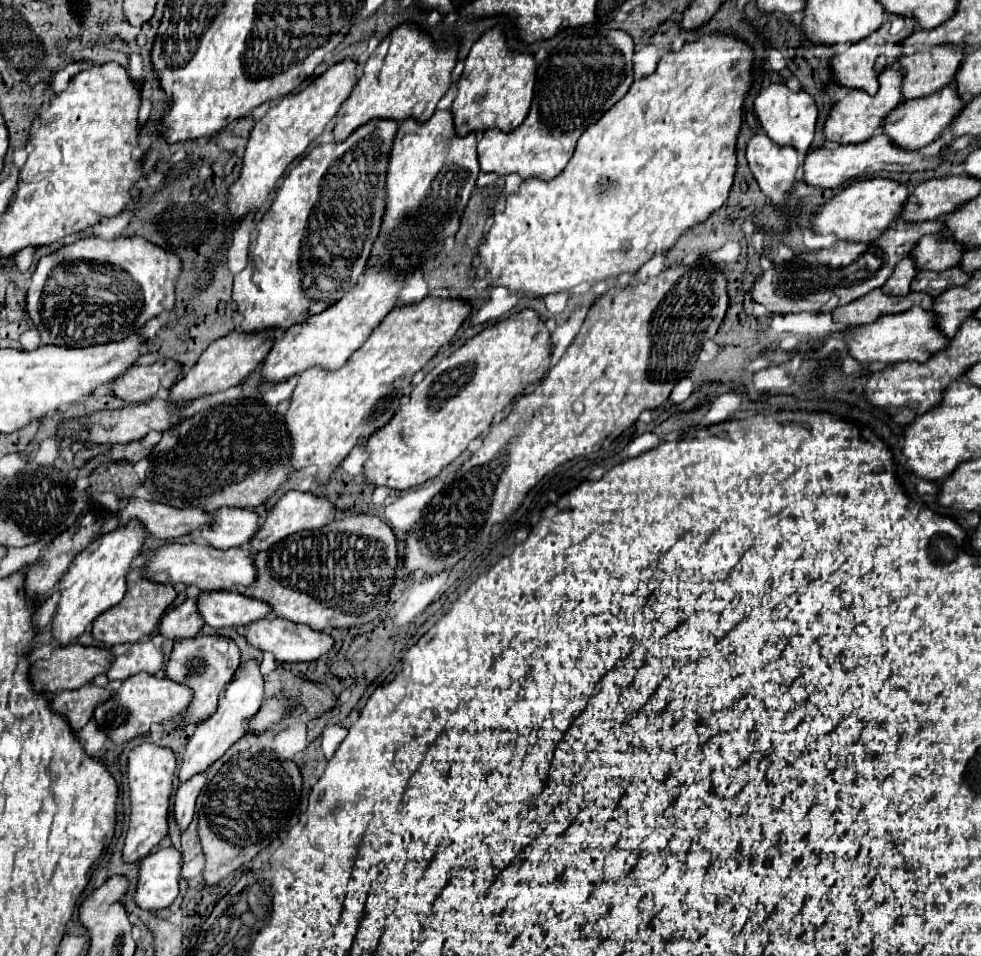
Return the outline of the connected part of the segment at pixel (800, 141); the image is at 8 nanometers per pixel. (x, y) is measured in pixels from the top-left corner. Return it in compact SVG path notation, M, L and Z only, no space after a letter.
M772 82L770 86L762 88L758 96L754 98L754 112L764 128L764 132L778 144L790 144L794 146L800 154L806 154L816 132L816 118L818 110L812 100L812 96L804 90L792 92L786 84L776 84Z

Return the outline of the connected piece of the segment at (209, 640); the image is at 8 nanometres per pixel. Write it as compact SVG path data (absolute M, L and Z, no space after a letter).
M196 636L196 638L190 638L188 642L176 642L174 650L170 654L170 660L166 664L166 676L172 678L174 682L186 684L194 692L194 698L192 698L190 706L186 708L186 712L182 714L182 718L174 720L172 728L182 730L190 724L198 726L204 720L208 720L218 706L218 694L232 680L238 666L240 666L240 650L230 638L224 638L224 636Z

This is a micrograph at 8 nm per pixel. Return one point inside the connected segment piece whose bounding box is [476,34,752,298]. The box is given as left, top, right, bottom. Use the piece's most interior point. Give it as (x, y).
(663, 159)

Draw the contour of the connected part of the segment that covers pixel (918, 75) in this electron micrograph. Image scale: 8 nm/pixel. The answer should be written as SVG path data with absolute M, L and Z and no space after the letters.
M928 46L900 58L902 100L924 98L952 82L964 54L952 46Z

